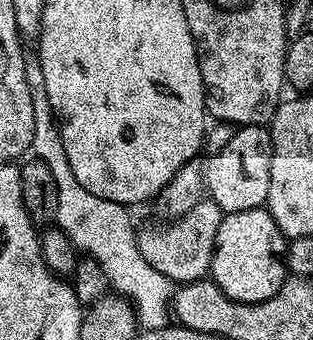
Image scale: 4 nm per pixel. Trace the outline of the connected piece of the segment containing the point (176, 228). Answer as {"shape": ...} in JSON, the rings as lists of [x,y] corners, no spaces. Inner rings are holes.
{"shape":[[[204,200],[200,204],[196,204],[196,208],[192,208],[190,212],[184,212],[184,216],[173,219],[169,224],[150,226],[147,230],[139,229],[136,237],[140,256],[144,256],[144,260],[148,260],[148,264],[152,268],[156,268],[156,272],[168,276],[171,283],[185,284],[203,281],[210,273],[210,261],[216,244],[216,232],[220,230],[223,213],[224,211],[215,202]]]}

